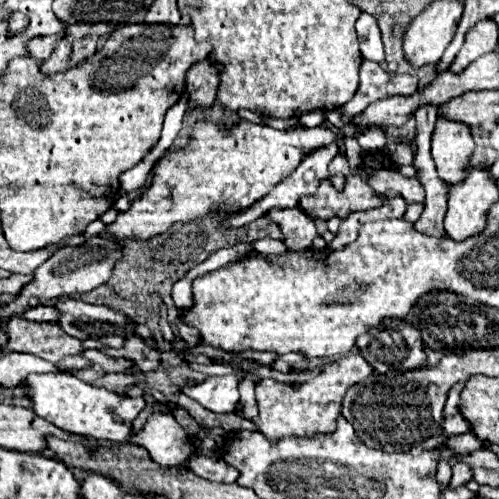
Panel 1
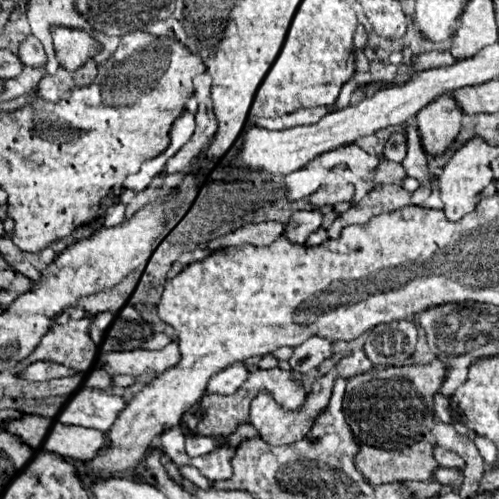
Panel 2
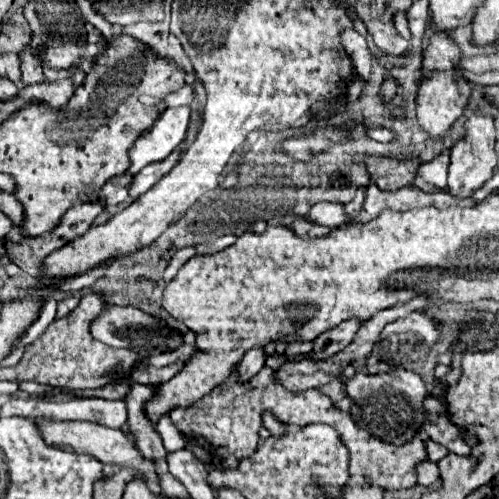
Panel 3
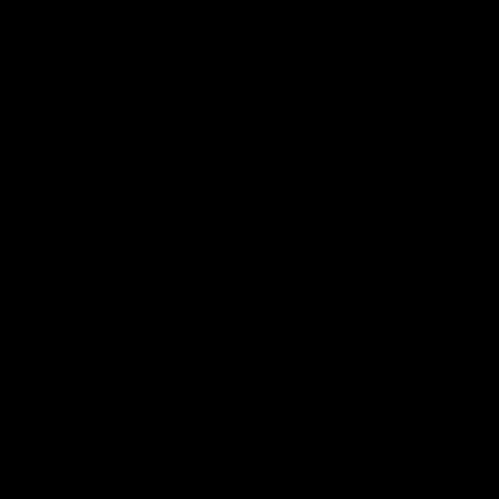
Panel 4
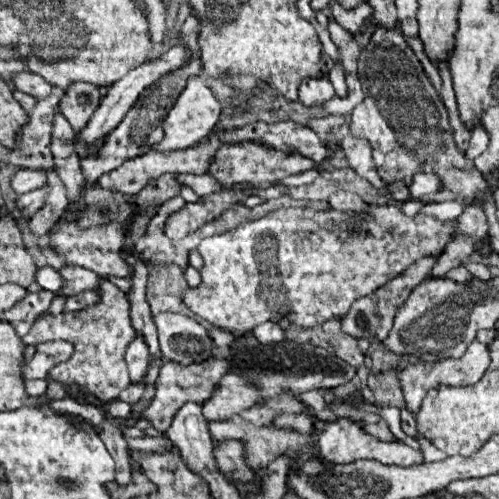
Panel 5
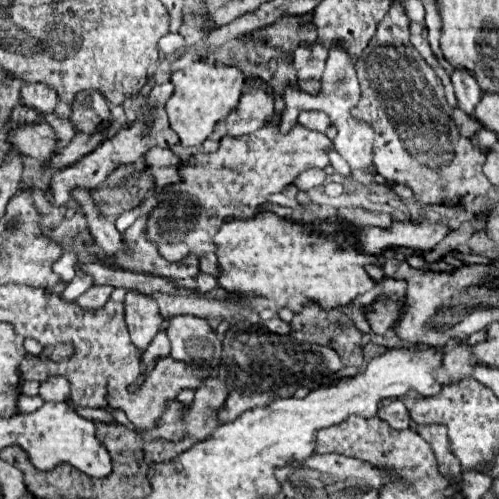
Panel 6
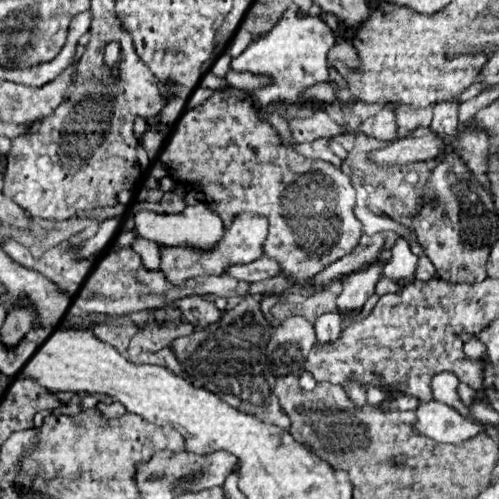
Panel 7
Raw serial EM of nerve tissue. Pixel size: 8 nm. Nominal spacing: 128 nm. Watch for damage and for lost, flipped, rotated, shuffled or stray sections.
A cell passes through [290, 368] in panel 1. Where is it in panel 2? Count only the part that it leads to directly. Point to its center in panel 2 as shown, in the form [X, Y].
[310, 355]

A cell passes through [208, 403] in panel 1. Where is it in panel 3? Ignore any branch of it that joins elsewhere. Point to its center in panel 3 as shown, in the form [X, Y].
[255, 359]

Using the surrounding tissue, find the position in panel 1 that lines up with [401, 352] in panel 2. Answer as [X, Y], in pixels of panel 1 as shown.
[404, 354]

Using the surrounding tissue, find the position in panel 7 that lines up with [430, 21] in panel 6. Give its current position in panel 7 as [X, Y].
[74, 25]

